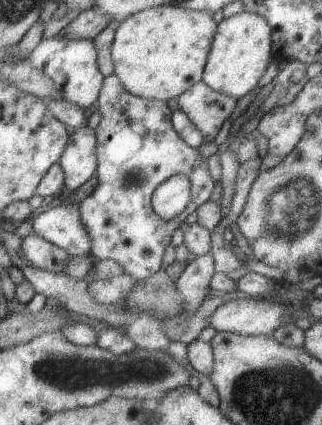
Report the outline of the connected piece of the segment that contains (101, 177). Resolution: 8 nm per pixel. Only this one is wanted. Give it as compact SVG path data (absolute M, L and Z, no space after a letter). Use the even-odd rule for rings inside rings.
M113 74L103 77L103 83L97 98L97 103L95 108L96 111L101 115L100 123L93 130L95 132L96 137L96 180L98 181L98 185L93 192L93 194L88 195L88 198L85 198L82 202L78 204L78 211L80 215L80 221L82 221L82 225L84 225L84 229L86 229L86 233L88 233L88 239L90 239L90 255L95 260L111 260L116 261L122 269L124 269L124 274L132 277L132 279L136 279L138 284L143 284L144 282L149 281L153 276L160 271L160 265L162 265L162 255L166 246L170 244L170 239L173 232L179 227L180 223L184 222L186 217L194 212L202 203L205 203L211 196L212 190L215 186L212 178L210 177L207 170L206 159L202 158L199 154L197 148L189 147L177 134L176 131L172 128L171 125L171 112L167 107L166 101L140 98L125 91L125 88L122 86L120 79ZM174 175L184 175L189 180L190 183L190 203L186 205L186 208L182 213L176 215L174 219L170 219L170 221L164 221L156 215L151 207L151 196L154 192L154 189L161 185L166 179Z

